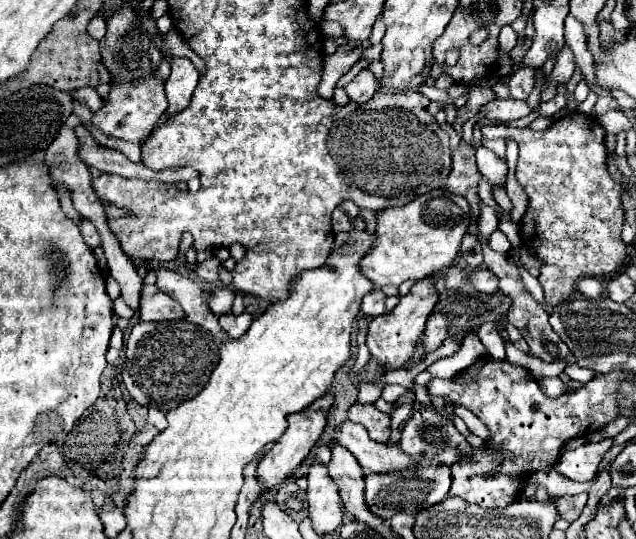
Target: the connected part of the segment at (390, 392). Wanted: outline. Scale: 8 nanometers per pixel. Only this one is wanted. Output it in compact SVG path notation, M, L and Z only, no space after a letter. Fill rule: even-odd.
M386 384L384 385L384 390L382 390L382 398L384 398L386 402L396 402L404 392L406 392L406 390L400 385Z

